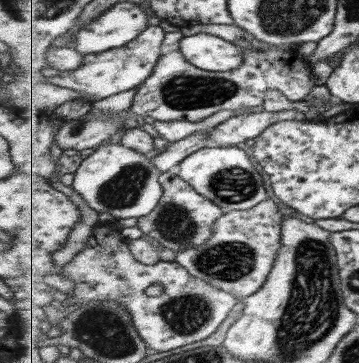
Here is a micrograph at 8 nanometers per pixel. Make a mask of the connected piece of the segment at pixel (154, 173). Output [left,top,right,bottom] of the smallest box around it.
[72,143,165,219]

